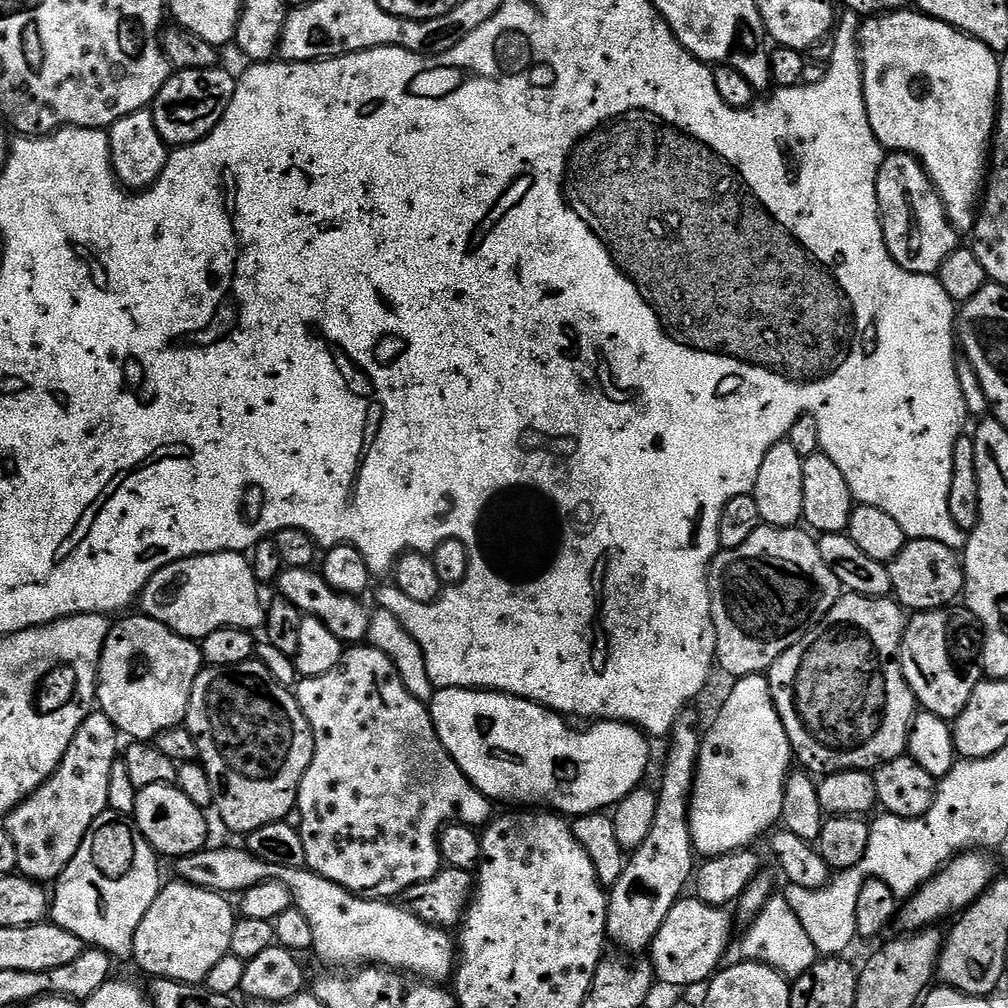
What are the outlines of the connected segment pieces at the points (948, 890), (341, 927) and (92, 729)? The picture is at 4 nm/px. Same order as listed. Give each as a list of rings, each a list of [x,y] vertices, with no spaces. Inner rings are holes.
[[[965,850],[960,855],[944,865],[936,875],[921,884],[914,895],[903,901],[898,912],[898,924],[904,930],[923,930],[929,926],[939,925],[939,920],[947,916],[955,917],[964,909],[975,904],[976,899],[990,887],[992,881],[997,879],[996,864],[991,855],[980,850]]]
[[[243,847],[212,848],[181,856],[175,861],[181,881],[221,894],[242,894],[247,888],[267,880],[282,882],[290,890],[294,907],[306,914],[314,942],[312,952],[332,970],[356,970],[361,966],[391,968],[411,974],[425,982],[448,982],[453,979],[458,944],[443,928],[422,922],[396,902],[363,900],[342,886],[303,868],[270,866],[254,858]]]
[[[89,712],[82,726],[78,726],[78,734],[74,734],[74,742],[70,742],[58,770],[3,821],[2,826],[14,838],[19,875],[55,882],[66,870],[82,846],[88,828],[99,815],[109,811],[110,770],[121,751],[120,740],[121,733],[106,713]]]

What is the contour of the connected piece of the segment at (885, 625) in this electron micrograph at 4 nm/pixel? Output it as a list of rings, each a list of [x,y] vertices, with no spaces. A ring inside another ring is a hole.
[[[844,592],[839,602],[830,610],[830,614],[826,614],[826,618],[821,624],[811,628],[799,642],[794,646],[790,646],[790,650],[783,652],[772,663],[771,668],[766,673],[768,685],[772,691],[772,701],[778,710],[778,718],[782,718],[782,726],[786,730],[786,738],[790,738],[792,755],[798,761],[801,769],[807,770],[812,774],[817,774],[816,772],[820,772],[819,774],[841,772],[851,768],[875,770],[880,765],[907,753],[912,719],[916,717],[918,711],[916,696],[910,690],[900,665],[900,647],[902,646],[902,638],[908,622],[909,617],[906,615],[905,609],[901,608],[895,599],[887,596],[859,596],[853,592]]]

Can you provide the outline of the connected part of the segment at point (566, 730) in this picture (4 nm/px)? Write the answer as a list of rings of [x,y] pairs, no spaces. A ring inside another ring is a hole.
[[[442,688],[436,690],[430,703],[434,730],[442,742],[444,749],[454,758],[456,765],[466,774],[466,778],[478,789],[483,796],[493,802],[505,800],[508,806],[539,806],[544,810],[551,810],[565,818],[585,816],[591,812],[602,812],[619,804],[626,794],[645,783],[644,775],[648,772],[648,743],[649,737],[633,724],[623,724],[621,720],[601,720],[589,723],[584,728],[571,728],[569,721],[559,712],[552,712],[548,708],[536,704],[532,700],[524,700],[521,696],[508,696],[504,692],[489,692],[478,688]]]

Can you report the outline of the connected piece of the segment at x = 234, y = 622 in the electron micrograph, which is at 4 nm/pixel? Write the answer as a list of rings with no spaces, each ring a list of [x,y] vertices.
[[[211,552],[205,556],[191,556],[158,570],[150,578],[146,589],[146,615],[162,622],[162,626],[174,630],[178,635],[197,642],[202,642],[210,634],[214,634],[214,630],[223,628],[260,630],[265,627],[266,615],[266,604],[265,601],[260,601],[260,591],[262,585],[257,580],[252,561],[247,555],[239,552]]]

